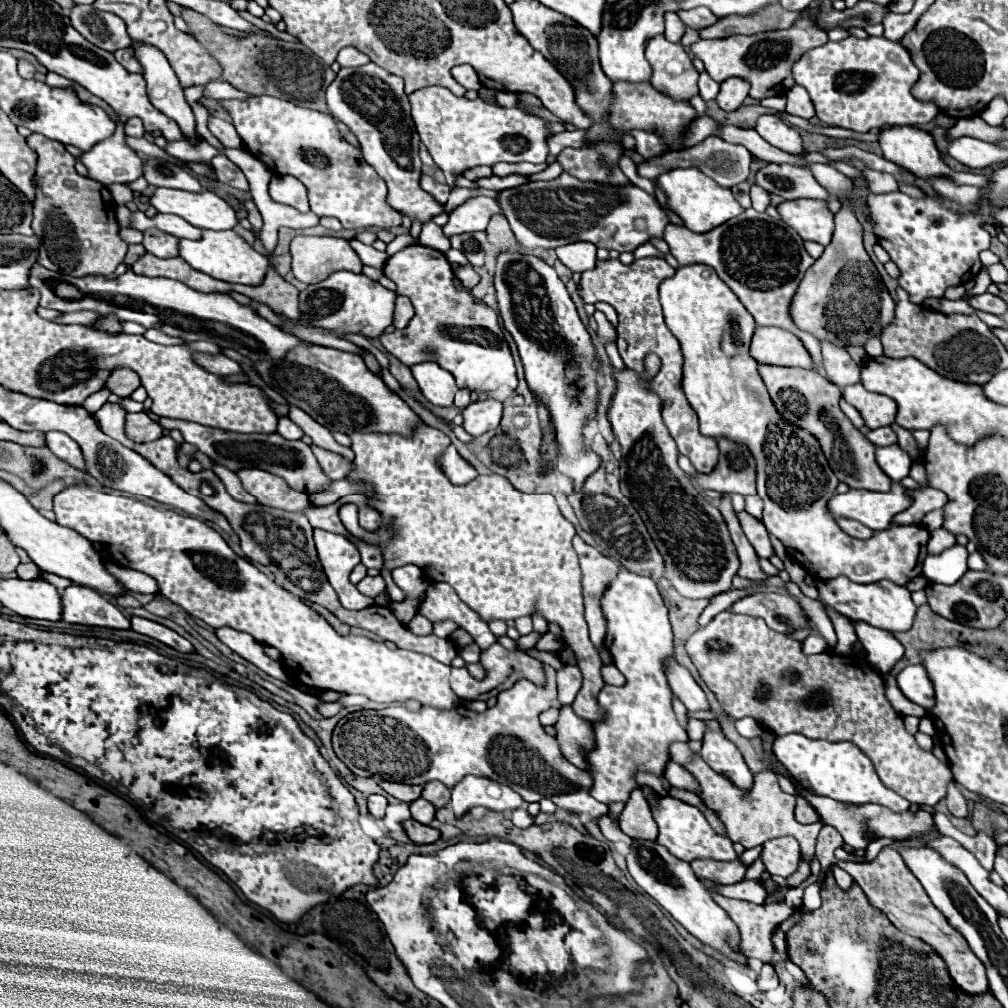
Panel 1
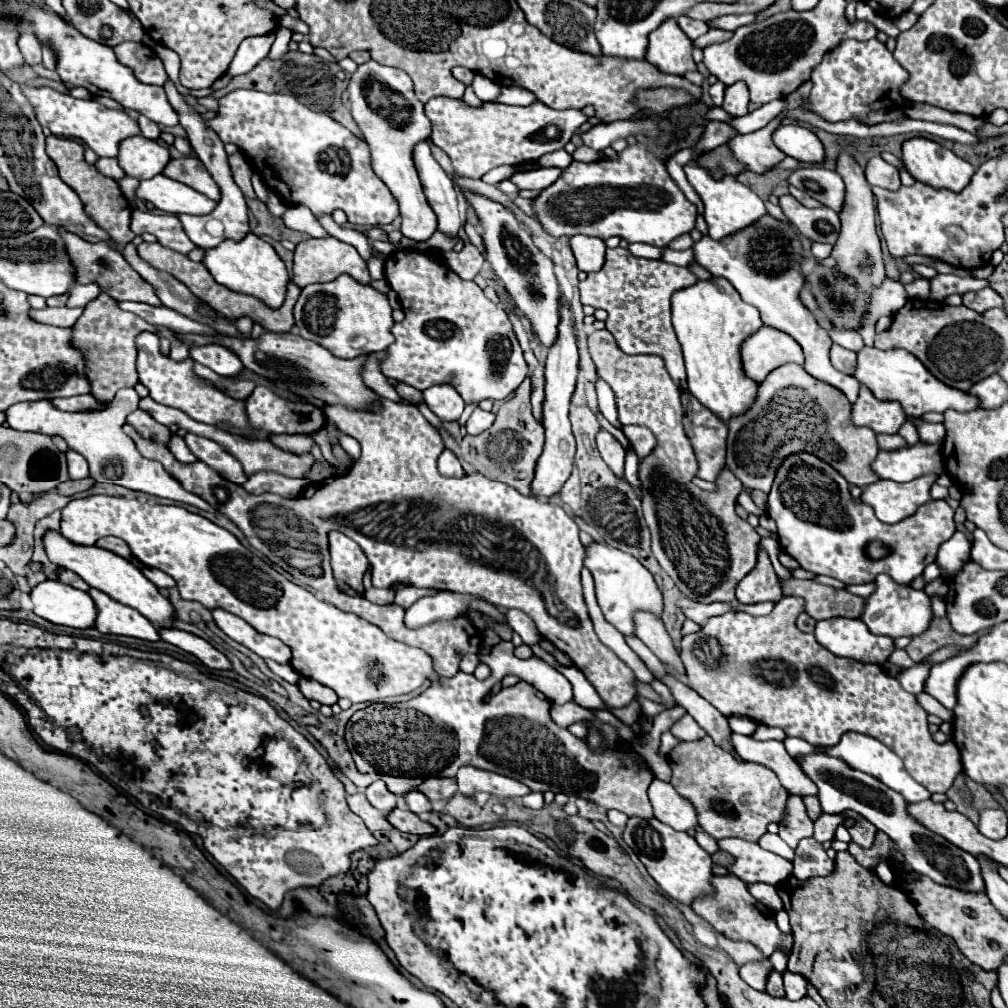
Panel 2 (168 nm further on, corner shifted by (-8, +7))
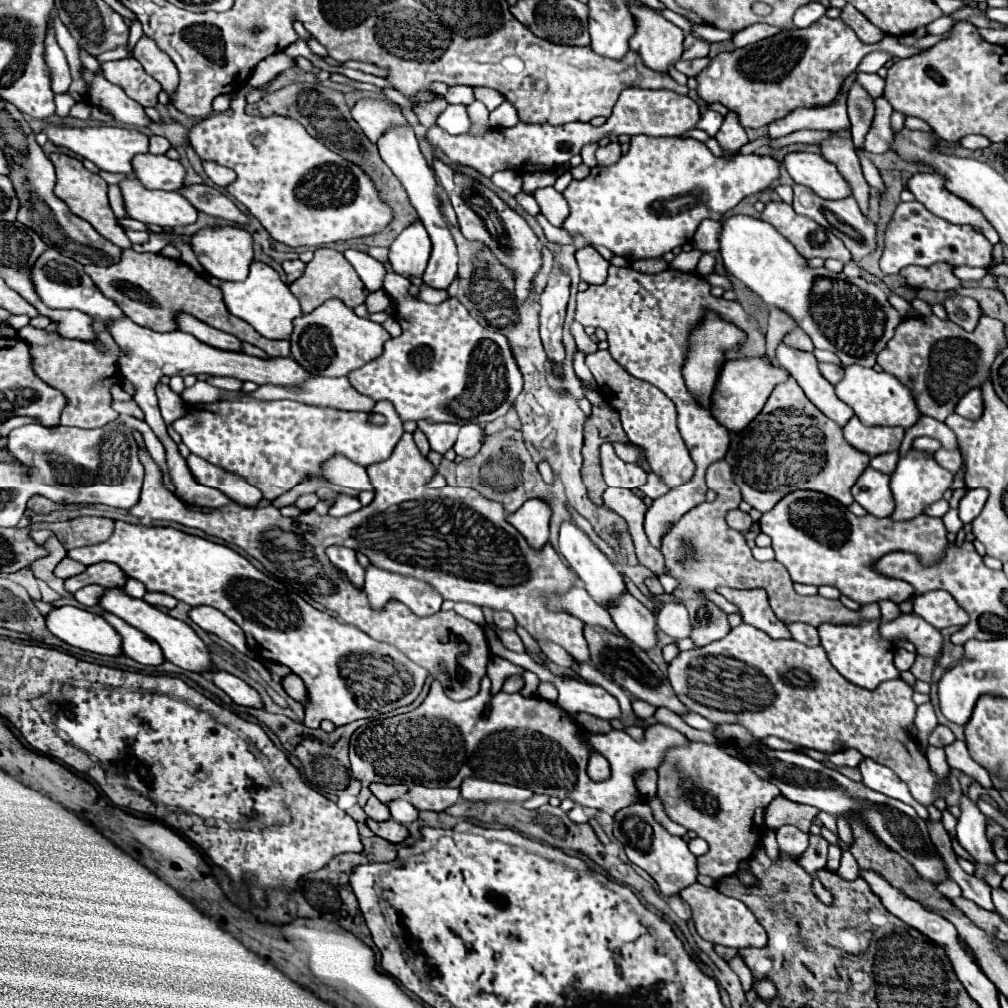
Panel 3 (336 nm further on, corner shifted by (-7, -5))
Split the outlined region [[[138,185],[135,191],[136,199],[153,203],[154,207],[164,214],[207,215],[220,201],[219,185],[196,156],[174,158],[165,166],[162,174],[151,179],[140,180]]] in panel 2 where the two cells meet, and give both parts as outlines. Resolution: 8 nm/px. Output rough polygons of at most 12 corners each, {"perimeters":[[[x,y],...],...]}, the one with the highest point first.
{"perimeters":[[[196,156],[172,159],[162,175],[220,201],[219,185]],[[166,175],[140,180],[136,199],[164,214],[207,215],[216,201]]]}

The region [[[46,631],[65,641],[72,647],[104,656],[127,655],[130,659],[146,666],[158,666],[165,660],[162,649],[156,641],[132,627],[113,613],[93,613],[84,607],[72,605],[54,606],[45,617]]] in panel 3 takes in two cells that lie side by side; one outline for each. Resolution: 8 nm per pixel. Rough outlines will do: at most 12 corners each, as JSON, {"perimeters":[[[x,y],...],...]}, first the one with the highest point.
{"perimeters":[[[54,606],[46,631],[72,647],[119,656],[121,637],[84,607]],[[101,612],[121,637],[122,654],[146,666],[165,660],[158,643],[113,613]]]}

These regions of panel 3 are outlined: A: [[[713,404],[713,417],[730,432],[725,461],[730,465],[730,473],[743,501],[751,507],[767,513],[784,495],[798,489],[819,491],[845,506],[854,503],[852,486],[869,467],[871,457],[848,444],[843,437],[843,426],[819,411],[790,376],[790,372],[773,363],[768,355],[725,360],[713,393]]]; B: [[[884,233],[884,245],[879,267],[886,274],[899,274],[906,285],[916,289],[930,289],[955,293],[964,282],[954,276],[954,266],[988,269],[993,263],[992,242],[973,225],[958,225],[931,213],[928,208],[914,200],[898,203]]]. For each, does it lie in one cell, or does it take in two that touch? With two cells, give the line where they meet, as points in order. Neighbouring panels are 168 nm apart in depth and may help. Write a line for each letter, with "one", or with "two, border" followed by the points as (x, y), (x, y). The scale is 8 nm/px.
A: two, border (791, 376), (780, 382), (771, 391), (766, 402), (754, 418), (743, 428), (730, 433)
B: two, border (953, 266), (942, 261), (928, 265), (909, 264), (905, 265), (899, 273)

